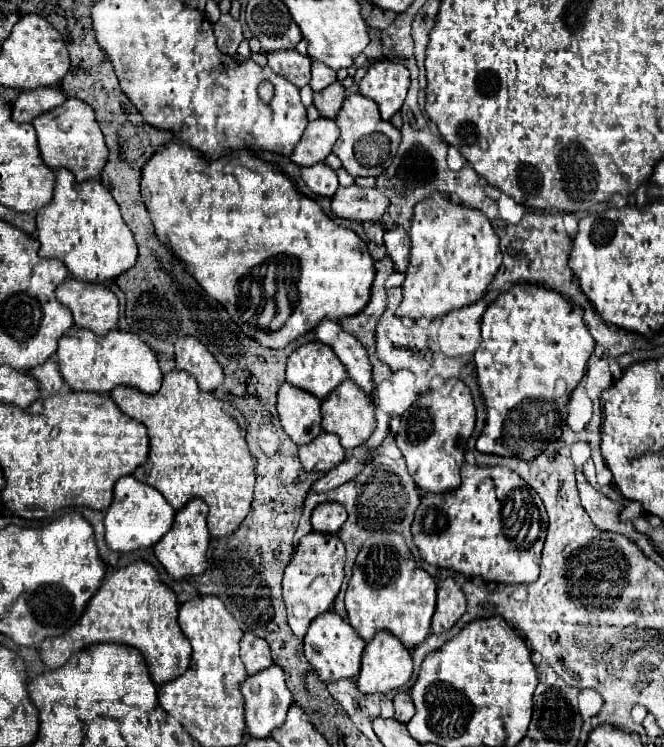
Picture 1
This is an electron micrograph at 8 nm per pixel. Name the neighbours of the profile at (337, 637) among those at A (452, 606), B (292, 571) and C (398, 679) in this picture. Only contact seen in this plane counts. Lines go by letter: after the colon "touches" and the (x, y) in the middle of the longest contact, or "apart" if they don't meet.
A: apart
B: touches (314, 619)
C: touches (360, 660)

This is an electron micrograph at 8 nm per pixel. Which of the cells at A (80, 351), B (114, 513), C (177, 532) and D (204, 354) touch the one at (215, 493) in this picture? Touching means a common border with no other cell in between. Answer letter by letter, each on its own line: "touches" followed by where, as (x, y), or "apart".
A: touches (138, 389)
B: touches (156, 490)
C: touches (207, 512)
D: touches (195, 379)

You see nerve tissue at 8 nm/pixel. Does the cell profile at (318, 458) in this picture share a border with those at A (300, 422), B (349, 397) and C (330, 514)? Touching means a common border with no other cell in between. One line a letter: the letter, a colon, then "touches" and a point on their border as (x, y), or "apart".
A: touches (312, 439)
B: touches (338, 438)
C: apart

